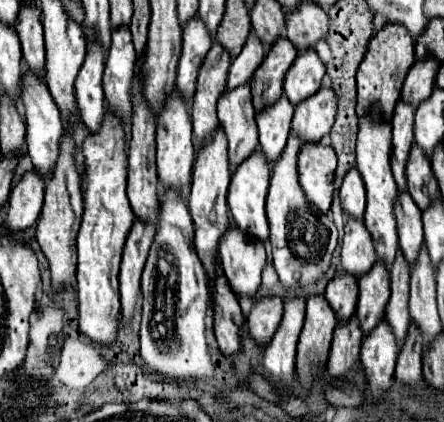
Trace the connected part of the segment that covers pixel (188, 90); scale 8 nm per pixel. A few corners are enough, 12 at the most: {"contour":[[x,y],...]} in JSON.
{"contour":[[206,25],[182,27],[176,89],[190,103],[196,77],[212,47]]}

